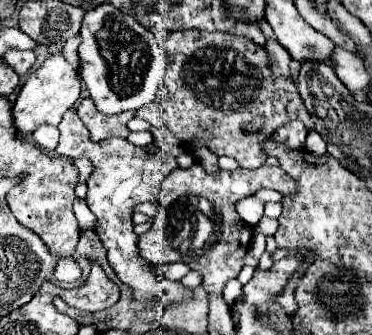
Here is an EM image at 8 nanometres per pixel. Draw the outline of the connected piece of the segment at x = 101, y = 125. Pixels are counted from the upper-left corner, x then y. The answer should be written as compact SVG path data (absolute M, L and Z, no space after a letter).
M82 98L82 102L76 108L78 116L90 130L90 138L96 140L108 140L108 138L126 138L130 134L128 130L128 120L134 118L134 112L122 112L118 116L106 116L96 110L92 98Z

